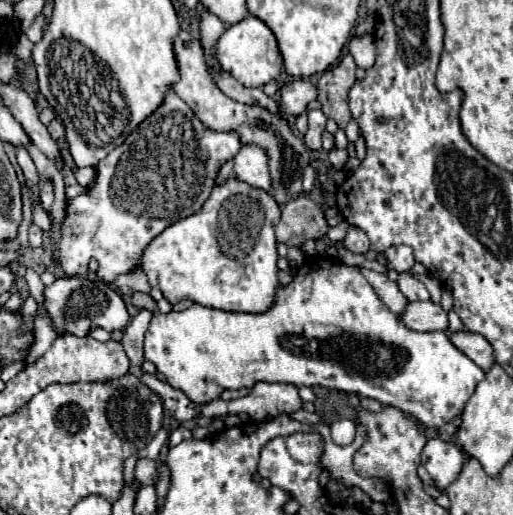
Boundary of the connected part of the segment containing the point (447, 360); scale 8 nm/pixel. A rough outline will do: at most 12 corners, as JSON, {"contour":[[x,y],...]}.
{"contour":[[305,259],[265,313],[155,313],[145,359],[195,405],[327,387],[441,427],[483,371]]}

